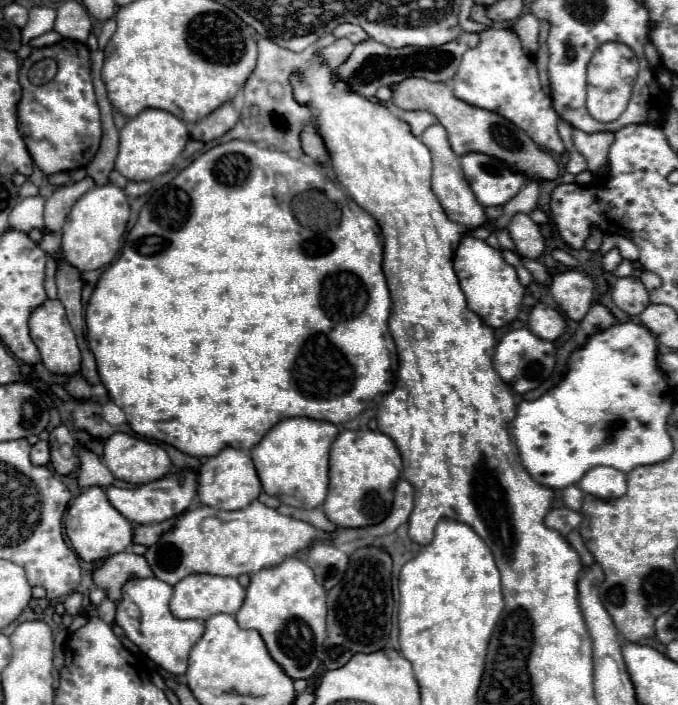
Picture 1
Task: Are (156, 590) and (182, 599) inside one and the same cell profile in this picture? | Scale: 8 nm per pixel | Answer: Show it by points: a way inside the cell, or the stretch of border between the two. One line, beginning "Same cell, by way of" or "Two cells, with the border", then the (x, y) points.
Two cells, with the border (173, 586), (173, 595), (171, 601), (169, 602), (170, 611), (176, 617), (178, 617), (178, 619), (197, 619), (198, 621), (204, 622)

